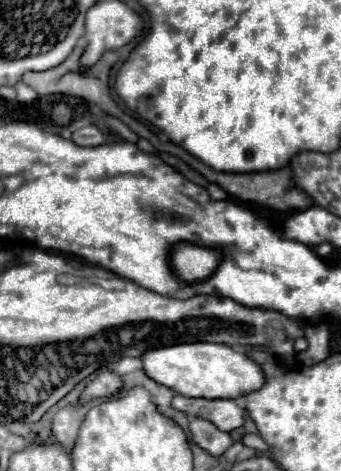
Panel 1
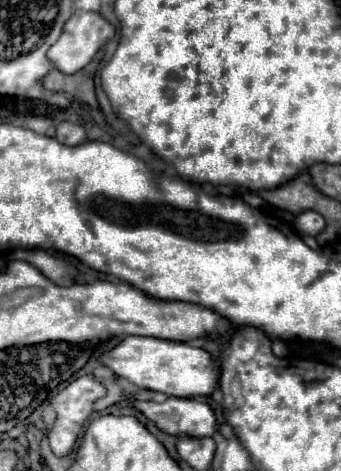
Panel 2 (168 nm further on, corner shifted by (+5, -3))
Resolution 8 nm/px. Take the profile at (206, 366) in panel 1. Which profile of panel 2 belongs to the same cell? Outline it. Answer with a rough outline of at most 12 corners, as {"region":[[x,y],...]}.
{"region":[[126,336],[100,364],[138,388],[212,394],[204,348]]}

